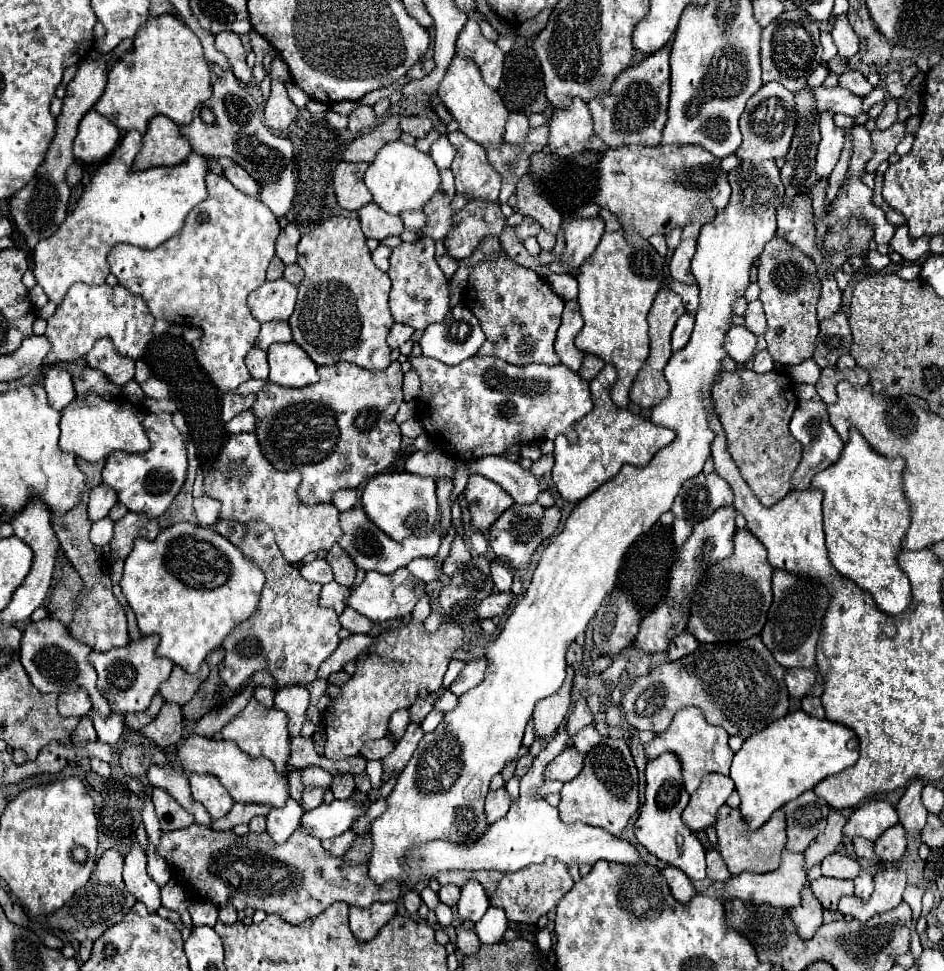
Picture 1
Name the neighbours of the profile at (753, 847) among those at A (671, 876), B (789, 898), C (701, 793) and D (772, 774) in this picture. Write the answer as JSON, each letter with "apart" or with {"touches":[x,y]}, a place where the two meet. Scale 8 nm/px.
{"A":"apart","B":{"touches":[762,872]},"C":{"touches":[717,813]},"D":{"touches":[762,824]}}

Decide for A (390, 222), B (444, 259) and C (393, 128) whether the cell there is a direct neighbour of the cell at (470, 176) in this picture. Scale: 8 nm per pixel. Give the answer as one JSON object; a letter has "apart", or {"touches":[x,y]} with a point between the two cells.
{"A":"apart","B":"apart","C":"apart"}

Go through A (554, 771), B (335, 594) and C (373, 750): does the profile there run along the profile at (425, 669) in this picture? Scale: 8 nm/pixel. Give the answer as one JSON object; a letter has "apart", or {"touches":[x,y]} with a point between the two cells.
{"A":"apart","B":"apart","C":{"touches":[371,741]}}

